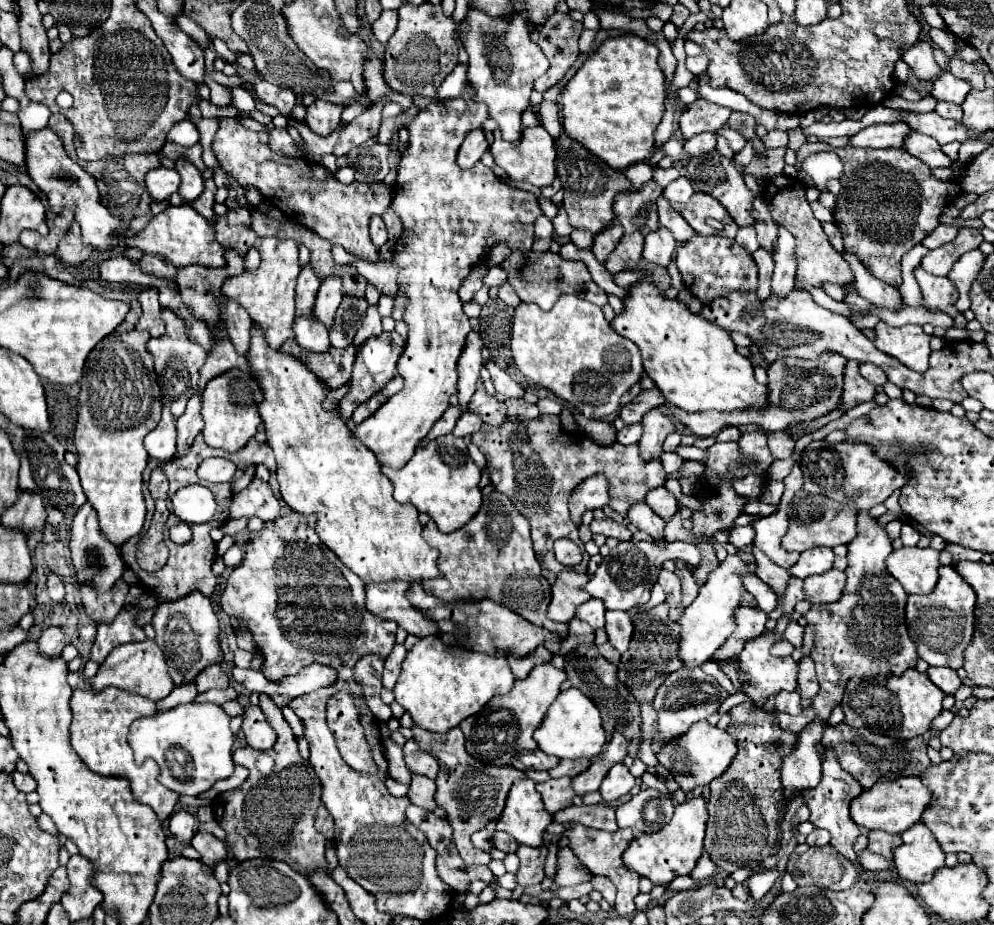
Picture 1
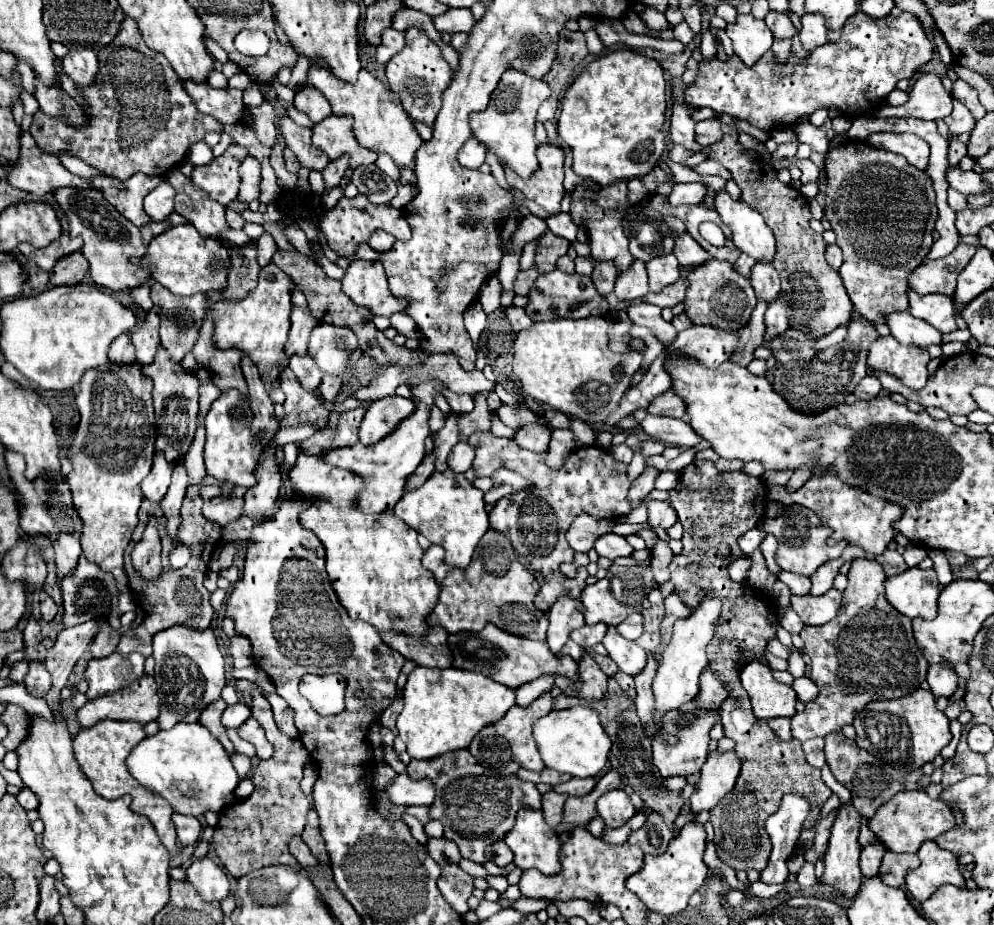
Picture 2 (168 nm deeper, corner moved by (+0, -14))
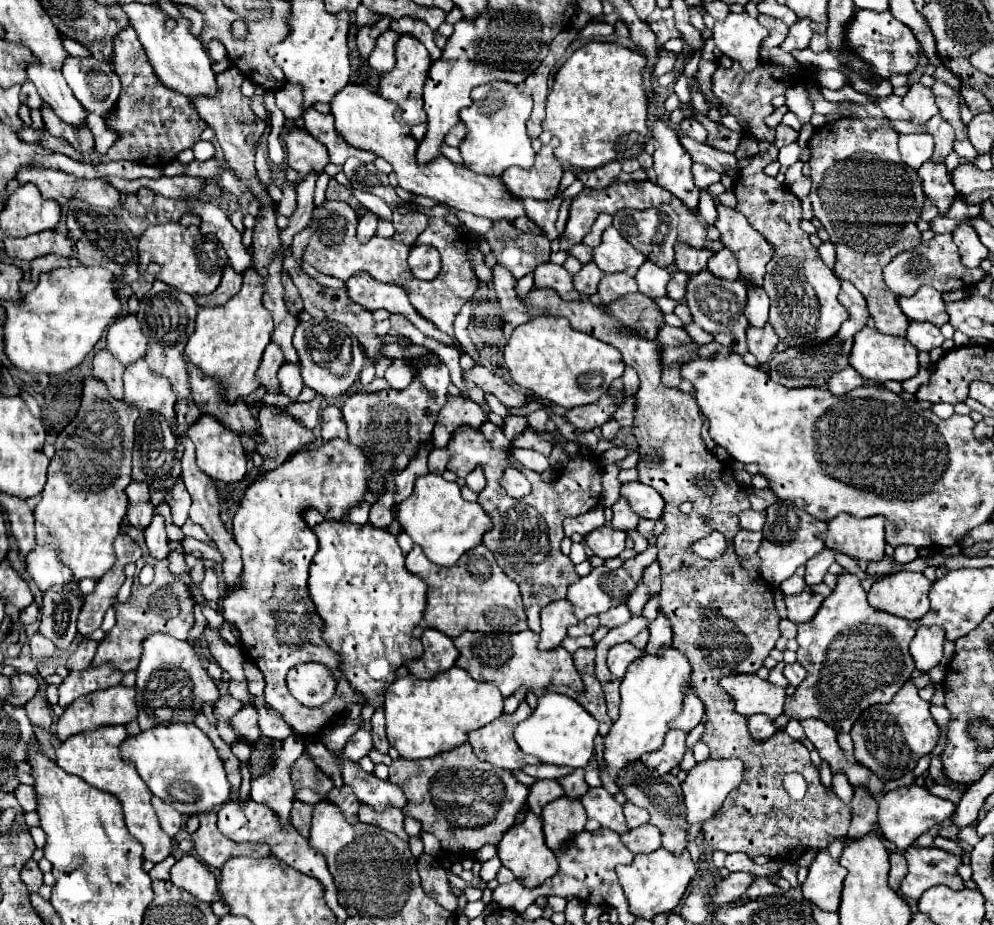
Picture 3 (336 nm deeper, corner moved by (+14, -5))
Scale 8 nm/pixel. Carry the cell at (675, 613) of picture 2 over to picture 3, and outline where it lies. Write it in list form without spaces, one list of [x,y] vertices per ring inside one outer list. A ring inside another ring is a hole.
[[[659,614],[655,622],[649,624],[649,632],[651,632],[651,638],[645,646],[645,652],[647,654],[657,654],[657,650],[661,646],[669,646],[671,644],[671,638],[673,638],[673,630],[671,630],[671,622]]]

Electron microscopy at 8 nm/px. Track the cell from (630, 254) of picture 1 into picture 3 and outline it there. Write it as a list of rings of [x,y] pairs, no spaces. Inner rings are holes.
[[[605,274],[599,282],[597,294],[603,304],[609,304],[631,292],[637,292],[637,282],[629,274]]]

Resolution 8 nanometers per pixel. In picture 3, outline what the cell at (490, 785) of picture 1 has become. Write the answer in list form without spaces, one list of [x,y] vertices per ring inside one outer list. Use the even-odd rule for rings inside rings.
[[[463,744],[451,752],[443,752],[435,758],[425,760],[403,760],[397,758],[389,766],[389,782],[403,788],[407,796],[407,804],[403,808],[403,814],[409,818],[415,818],[423,824],[423,830],[433,834],[439,842],[443,852],[447,854],[473,854],[483,844],[497,844],[501,840],[501,834],[515,822],[515,814],[527,800],[527,786],[519,784],[511,772],[501,770],[489,762],[481,762],[475,758],[469,744]]]

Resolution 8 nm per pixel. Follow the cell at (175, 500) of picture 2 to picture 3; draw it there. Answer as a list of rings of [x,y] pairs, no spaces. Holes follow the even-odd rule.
[[[153,516],[153,522],[151,522],[149,528],[145,530],[145,540],[147,540],[149,554],[151,554],[155,560],[163,560],[163,558],[169,554],[165,524],[163,524],[163,518],[161,518],[161,516]]]

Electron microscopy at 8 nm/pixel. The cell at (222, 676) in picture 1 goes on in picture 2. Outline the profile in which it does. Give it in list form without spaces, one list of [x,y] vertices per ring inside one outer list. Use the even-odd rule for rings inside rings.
[[[217,699],[215,703],[211,703],[211,707],[205,707],[201,711],[199,723],[203,723],[223,743],[223,747],[227,749],[227,753],[233,753],[233,743],[229,741],[229,737],[225,733],[225,727],[221,725],[221,713],[223,713],[225,707],[227,707],[227,703],[223,699]]]

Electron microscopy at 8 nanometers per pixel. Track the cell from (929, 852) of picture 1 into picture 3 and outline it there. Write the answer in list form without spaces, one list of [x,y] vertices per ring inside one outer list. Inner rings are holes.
[[[909,846],[907,854],[909,872],[901,882],[901,894],[905,898],[919,900],[921,894],[933,886],[949,886],[951,890],[963,890],[965,884],[957,874],[961,858],[941,848],[915,848]]]

